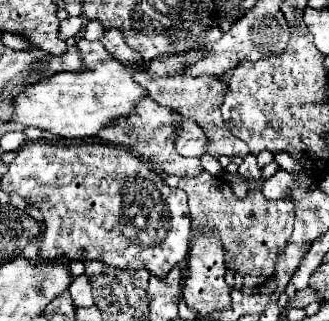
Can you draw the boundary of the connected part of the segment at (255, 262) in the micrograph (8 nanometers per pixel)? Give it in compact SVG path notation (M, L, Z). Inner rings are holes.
M205 170L193 178L181 178L179 188L187 192L191 227L213 228L225 248L225 264L231 264L231 272L241 274L243 284L249 288L263 286L275 274L277 260L291 238L293 204L289 200L265 200L261 190L249 194L245 200L237 200L223 178L211 176ZM224 222L229 229L224 229Z

